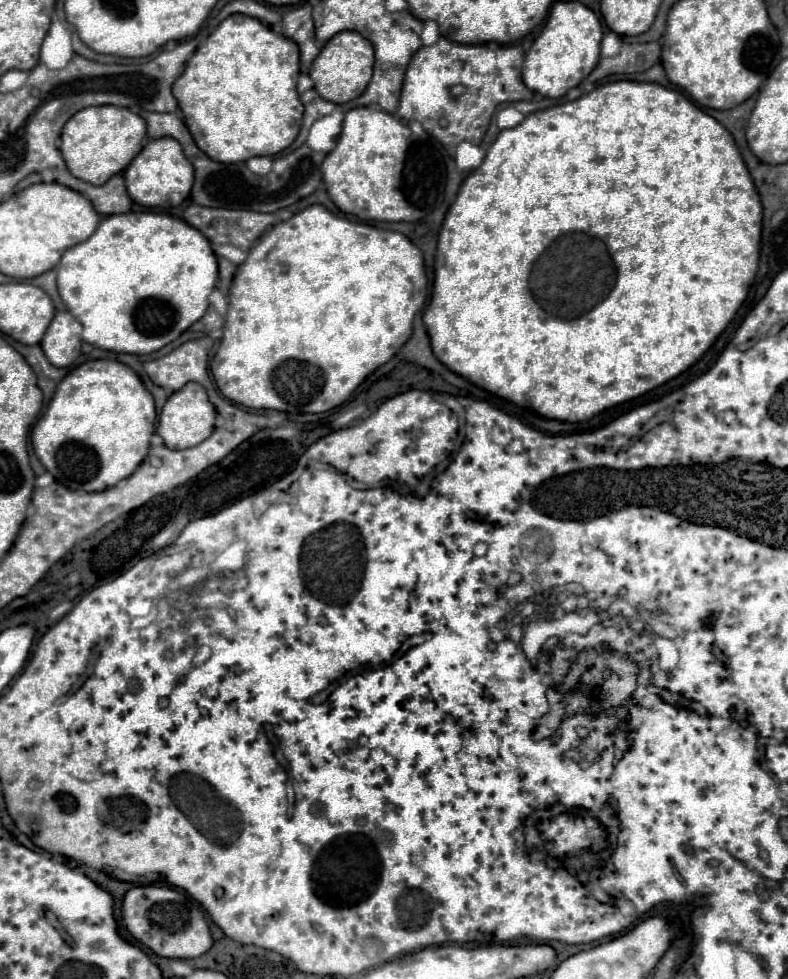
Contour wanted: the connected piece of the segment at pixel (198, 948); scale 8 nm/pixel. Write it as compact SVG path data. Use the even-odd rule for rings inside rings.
M136 886L124 896L124 922L130 934L164 958L198 958L212 948L210 926L198 908L182 890L168 886Z

